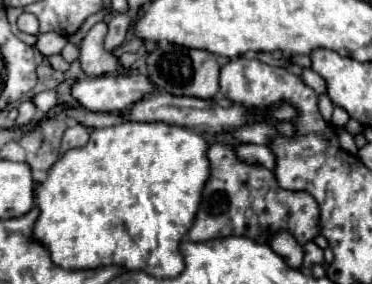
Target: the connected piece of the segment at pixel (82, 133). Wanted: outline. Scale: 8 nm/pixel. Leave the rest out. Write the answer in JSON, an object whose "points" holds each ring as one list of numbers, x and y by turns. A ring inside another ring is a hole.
{"points":[[74,123,72,127,68,127,68,129,64,131,64,137,62,137,62,147,60,147,60,151,62,151,62,153,66,153,68,149,82,147,82,145,86,145,88,137,90,137,88,129,86,129,84,125,80,125,80,123]]}

